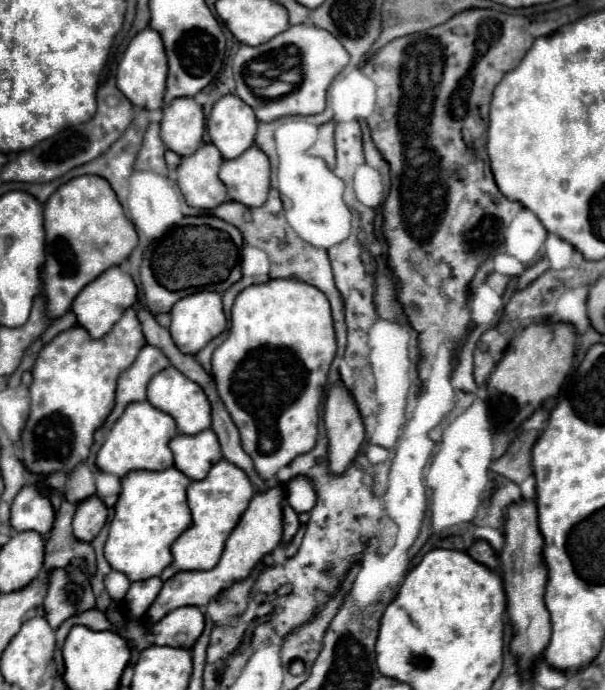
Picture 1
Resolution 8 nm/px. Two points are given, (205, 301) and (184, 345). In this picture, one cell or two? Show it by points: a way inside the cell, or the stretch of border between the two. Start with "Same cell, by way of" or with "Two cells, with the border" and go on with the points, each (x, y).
Same cell, by way of (200, 327)

